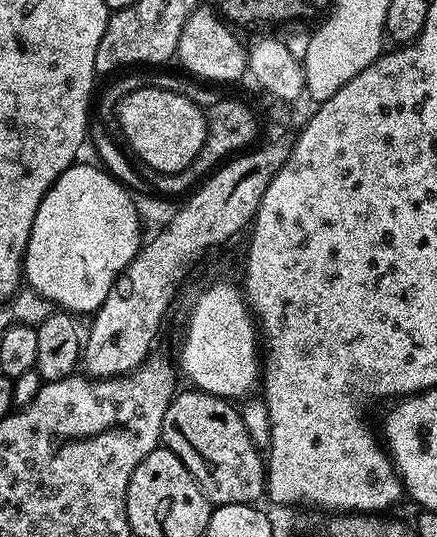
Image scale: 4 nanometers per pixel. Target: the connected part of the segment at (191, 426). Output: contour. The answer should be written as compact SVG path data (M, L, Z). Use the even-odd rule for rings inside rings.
M189 387L186 393L178 392L163 415L160 444L181 460L183 467L187 467L193 480L200 485L203 495L214 506L251 505L260 502L265 493L267 465L262 450L251 443L251 435L247 435L247 427L243 427L241 410L232 400L204 393L196 387Z

